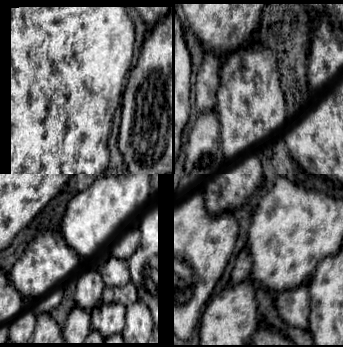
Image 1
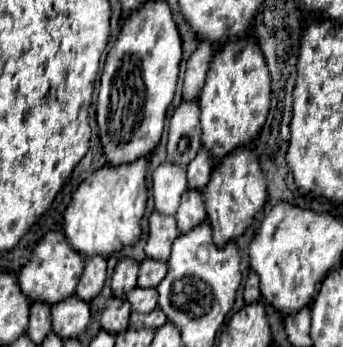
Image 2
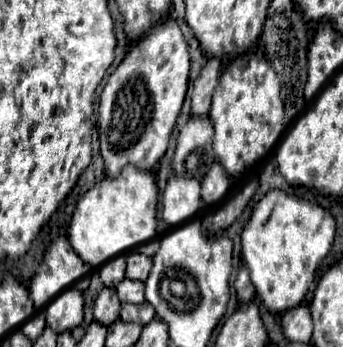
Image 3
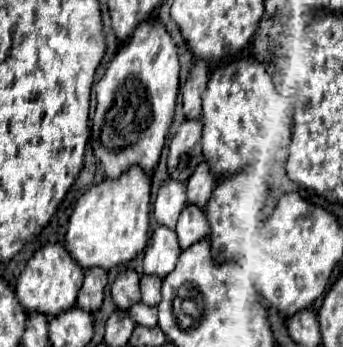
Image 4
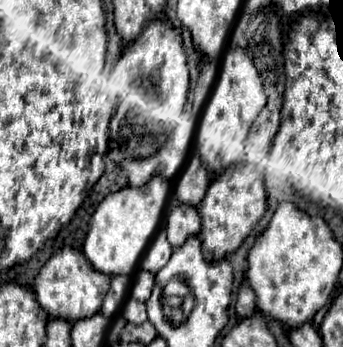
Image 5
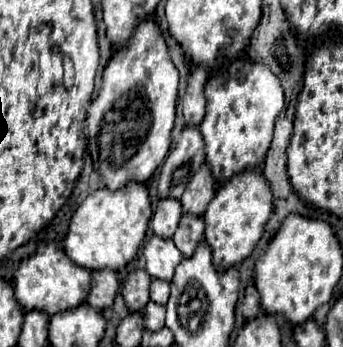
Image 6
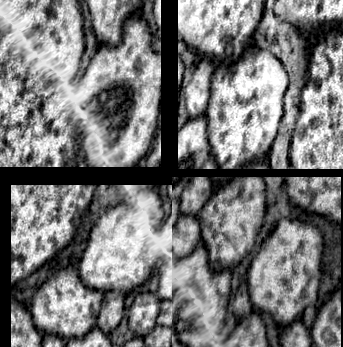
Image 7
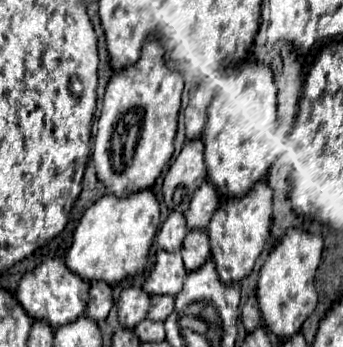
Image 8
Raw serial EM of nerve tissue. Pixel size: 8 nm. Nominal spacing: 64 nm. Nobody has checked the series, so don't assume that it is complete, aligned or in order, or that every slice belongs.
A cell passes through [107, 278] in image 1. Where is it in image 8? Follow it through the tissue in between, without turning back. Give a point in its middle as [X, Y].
[150, 332]

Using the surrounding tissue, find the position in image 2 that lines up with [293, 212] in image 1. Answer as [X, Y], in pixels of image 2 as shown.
[291, 227]

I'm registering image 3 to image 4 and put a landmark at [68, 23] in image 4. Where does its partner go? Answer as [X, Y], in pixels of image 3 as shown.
[72, 23]

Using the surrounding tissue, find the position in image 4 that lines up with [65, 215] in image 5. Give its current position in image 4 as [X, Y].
[48, 215]

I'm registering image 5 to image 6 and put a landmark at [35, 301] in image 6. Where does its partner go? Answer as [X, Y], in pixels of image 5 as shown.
[58, 312]

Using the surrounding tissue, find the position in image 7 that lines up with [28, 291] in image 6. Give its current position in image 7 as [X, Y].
[45, 312]

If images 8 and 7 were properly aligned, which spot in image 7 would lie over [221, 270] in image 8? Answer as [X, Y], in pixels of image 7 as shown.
[212, 260]

